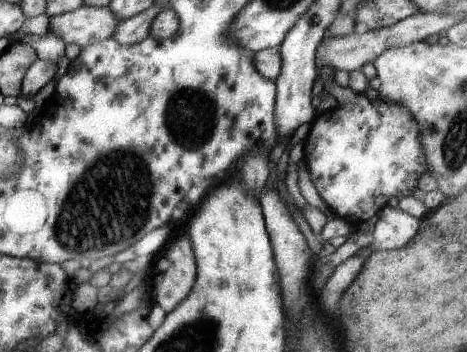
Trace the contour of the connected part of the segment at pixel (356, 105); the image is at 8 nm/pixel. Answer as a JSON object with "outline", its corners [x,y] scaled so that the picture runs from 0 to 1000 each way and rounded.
{"outline":[[[687,185],[679,199],[692,261],[709,284],[709,313],[679,318],[664,347],[660,381],[649,398],[649,455],[683,560],[722,619],[758,653],[782,625],[790,625],[803,602],[816,602],[816,585],[831,580],[833,563],[854,565],[878,554],[880,540],[891,534],[893,506],[912,491],[912,463],[906,463],[891,355],[852,293],[824,293],[812,278],[792,290],[782,267],[769,270],[745,244],[724,244],[713,227],[717,199],[709,185]]]}

